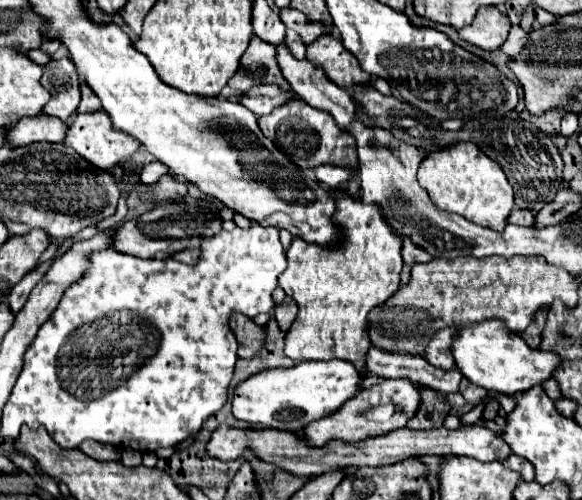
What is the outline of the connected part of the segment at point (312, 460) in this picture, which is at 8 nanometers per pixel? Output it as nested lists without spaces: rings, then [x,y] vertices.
[[[220,424],[214,432],[210,442],[206,444],[206,452],[212,458],[218,458],[222,462],[230,462],[230,460],[238,460],[242,456],[244,450],[252,450],[260,460],[264,462],[272,462],[276,466],[280,466],[284,472],[294,474],[294,476],[318,476],[324,474],[332,468],[340,468],[340,466],[384,466],[384,464],[396,464],[400,460],[412,458],[412,456],[424,456],[424,454],[440,454],[440,456],[468,456],[468,458],[476,458],[482,462],[490,462],[490,460],[506,460],[510,456],[510,448],[508,444],[502,440],[502,436],[496,436],[492,430],[488,430],[486,426],[474,424],[474,426],[466,426],[460,430],[446,430],[446,428],[432,428],[432,430],[410,430],[410,428],[400,428],[400,430],[392,430],[390,434],[378,436],[378,438],[368,438],[356,444],[348,444],[348,442],[340,442],[340,440],[332,440],[322,448],[308,448],[304,446],[302,438],[298,438],[298,434],[290,434],[290,432],[280,432],[280,430],[240,430],[240,428],[230,428],[226,424]]]

